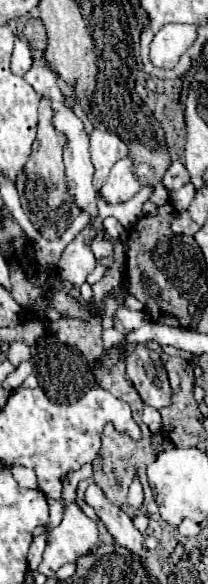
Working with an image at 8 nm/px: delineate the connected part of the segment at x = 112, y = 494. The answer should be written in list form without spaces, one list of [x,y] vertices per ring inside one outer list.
[[[107,423],[101,435],[101,447],[98,452],[98,458],[92,462],[94,466],[94,482],[104,490],[104,494],[116,504],[120,506],[128,516],[138,516],[142,514],[142,506],[140,508],[132,508],[126,502],[128,496],[128,486],[132,484],[134,476],[140,476],[142,486],[144,486],[144,502],[152,500],[152,492],[146,484],[146,466],[144,466],[144,444],[134,444],[134,440],[124,434],[118,432],[111,423]]]

